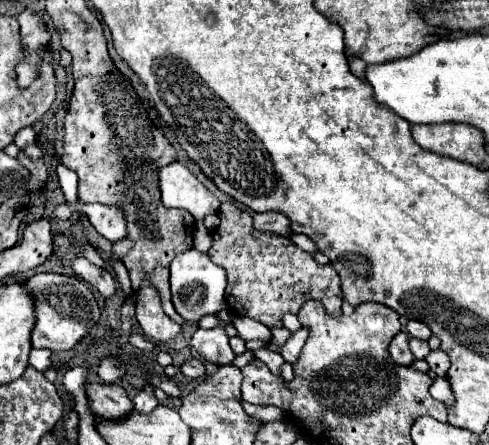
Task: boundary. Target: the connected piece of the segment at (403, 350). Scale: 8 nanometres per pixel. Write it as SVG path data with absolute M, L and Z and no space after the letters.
M398 332L392 342L390 342L390 356L396 364L402 364L402 366L410 366L414 362L414 356L408 348L408 334L404 332Z

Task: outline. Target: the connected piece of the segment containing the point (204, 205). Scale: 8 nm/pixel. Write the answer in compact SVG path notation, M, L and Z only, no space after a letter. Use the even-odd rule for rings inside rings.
M172 162L166 168L160 168L158 180L164 206L188 210L198 222L202 222L206 214L216 214L220 208L220 200L210 194L180 162Z

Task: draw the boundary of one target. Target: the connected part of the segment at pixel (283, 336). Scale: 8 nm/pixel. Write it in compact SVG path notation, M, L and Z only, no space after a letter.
M272 328L270 330L272 332L272 346L270 346L270 350L278 350L286 340L288 340L288 336L290 336L290 332L286 330L286 328Z

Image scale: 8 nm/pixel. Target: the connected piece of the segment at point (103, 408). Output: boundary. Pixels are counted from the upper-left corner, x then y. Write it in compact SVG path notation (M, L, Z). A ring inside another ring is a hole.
M88 384L88 400L92 412L106 420L124 418L134 408L132 400L118 384Z

